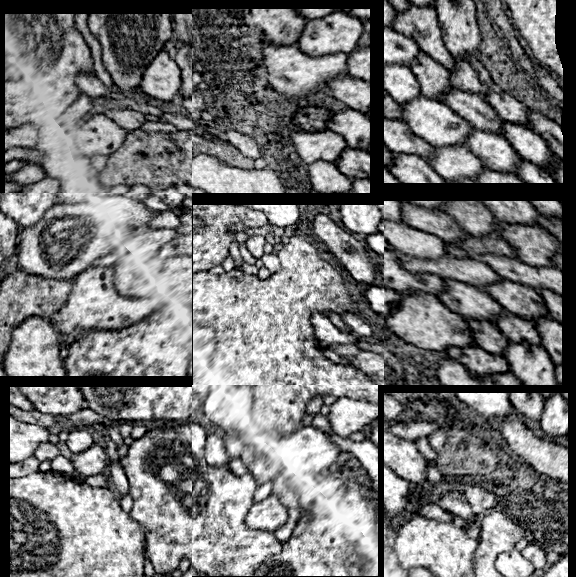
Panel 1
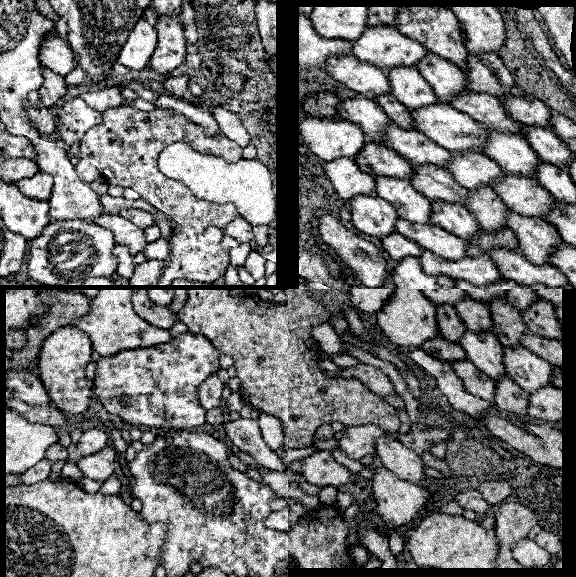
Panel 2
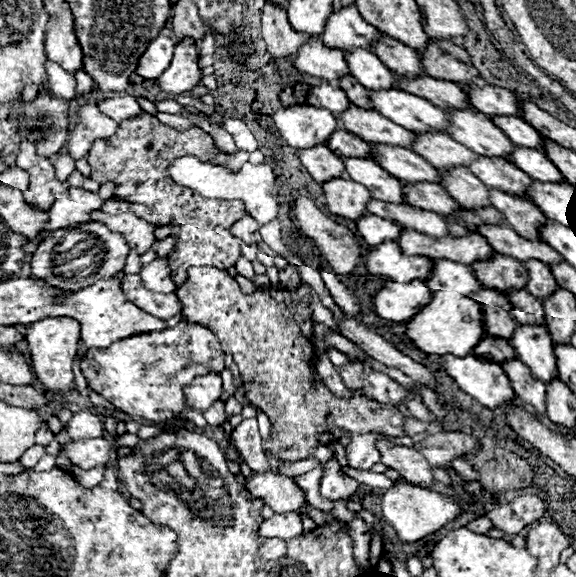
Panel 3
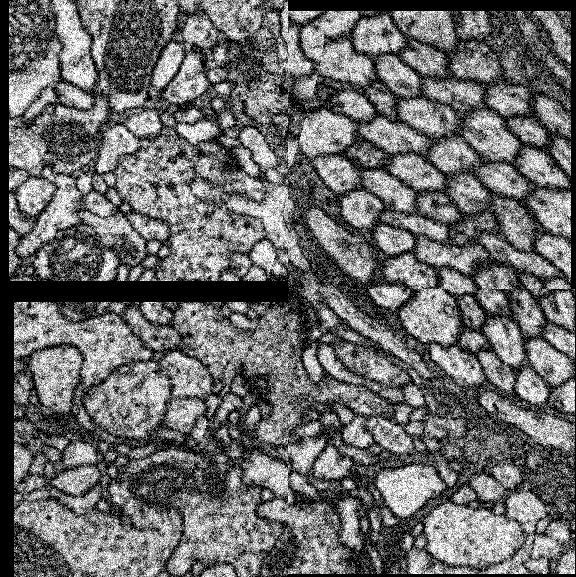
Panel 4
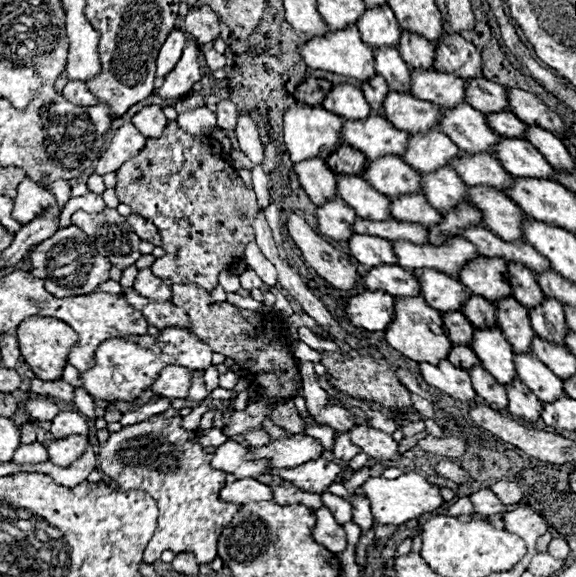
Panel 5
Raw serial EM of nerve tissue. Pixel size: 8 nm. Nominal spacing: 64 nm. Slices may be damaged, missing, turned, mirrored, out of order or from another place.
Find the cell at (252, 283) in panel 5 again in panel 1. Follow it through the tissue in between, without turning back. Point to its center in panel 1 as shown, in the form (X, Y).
(255, 244)

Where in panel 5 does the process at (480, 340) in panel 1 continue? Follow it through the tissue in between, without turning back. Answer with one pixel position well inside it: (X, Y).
(462, 332)

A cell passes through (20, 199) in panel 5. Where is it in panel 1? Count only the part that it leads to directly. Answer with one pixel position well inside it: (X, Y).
(44, 192)

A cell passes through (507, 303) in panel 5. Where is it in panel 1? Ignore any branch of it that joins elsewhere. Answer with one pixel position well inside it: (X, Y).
(555, 338)

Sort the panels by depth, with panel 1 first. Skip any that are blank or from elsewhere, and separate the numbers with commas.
1, 2, 3, 4, 5

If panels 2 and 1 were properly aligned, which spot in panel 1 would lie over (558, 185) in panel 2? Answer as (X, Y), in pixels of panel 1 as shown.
(528, 174)

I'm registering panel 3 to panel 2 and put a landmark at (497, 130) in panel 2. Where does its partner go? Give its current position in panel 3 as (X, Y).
(475, 123)

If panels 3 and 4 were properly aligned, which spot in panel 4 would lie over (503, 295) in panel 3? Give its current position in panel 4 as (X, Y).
(510, 300)

